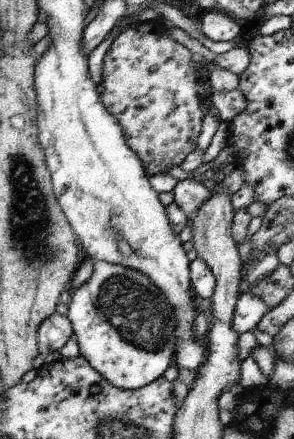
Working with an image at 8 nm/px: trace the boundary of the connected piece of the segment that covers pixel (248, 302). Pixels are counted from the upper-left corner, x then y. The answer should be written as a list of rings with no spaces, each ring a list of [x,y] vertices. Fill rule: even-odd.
[[[250,292],[241,294],[232,316],[232,330],[239,335],[254,330],[268,311],[268,306],[258,296]]]

